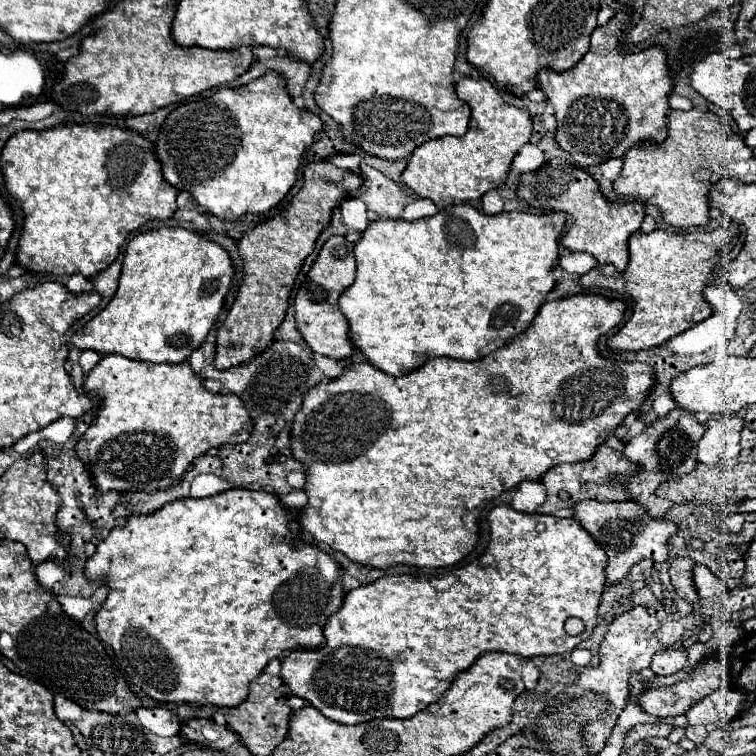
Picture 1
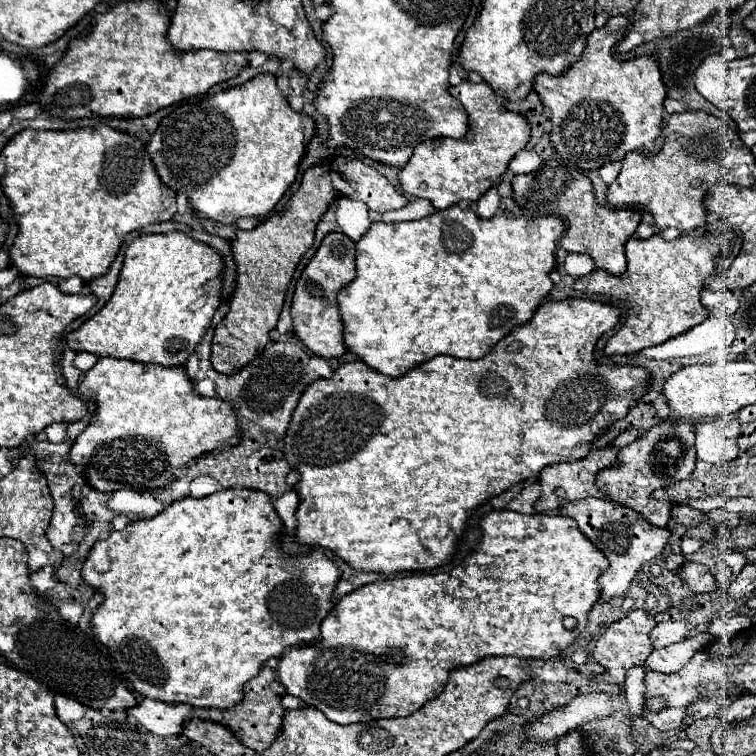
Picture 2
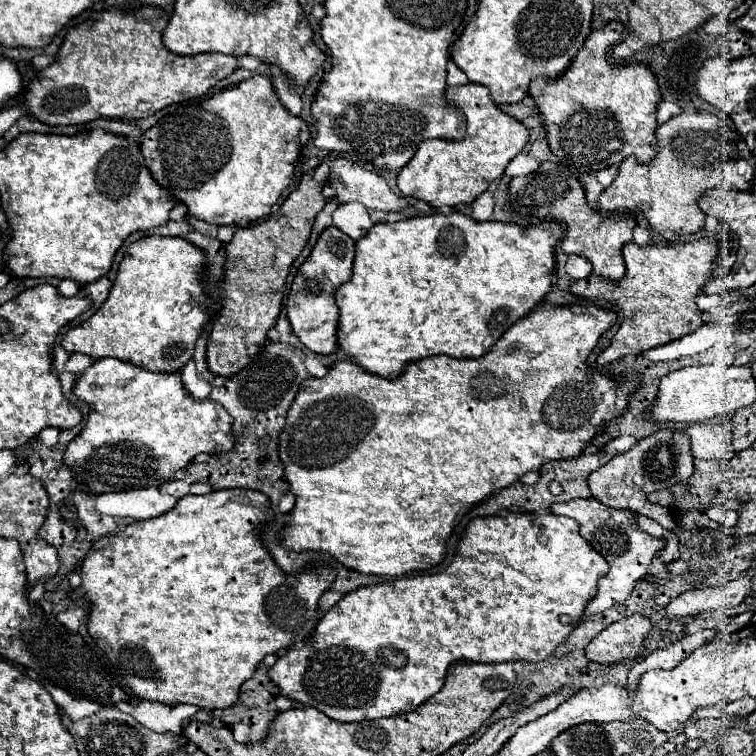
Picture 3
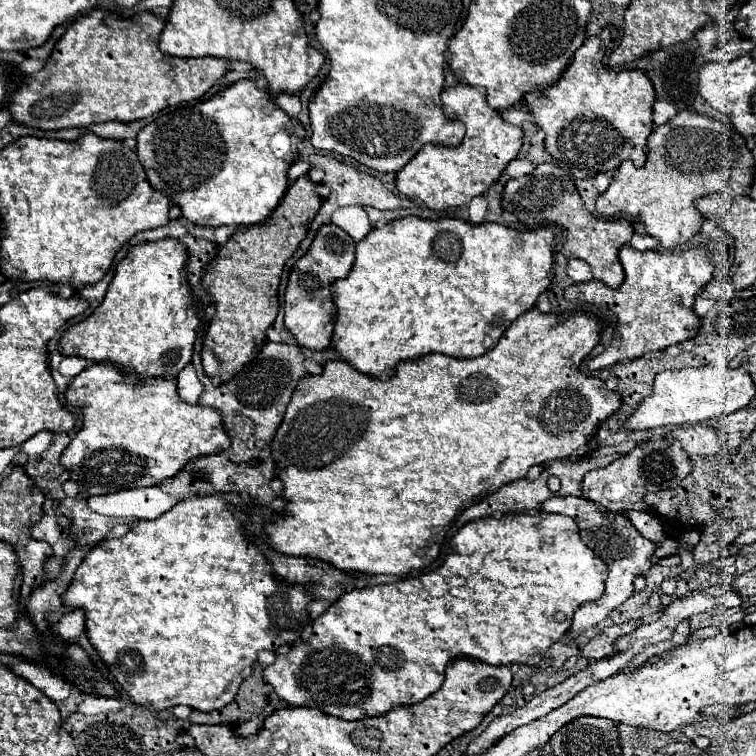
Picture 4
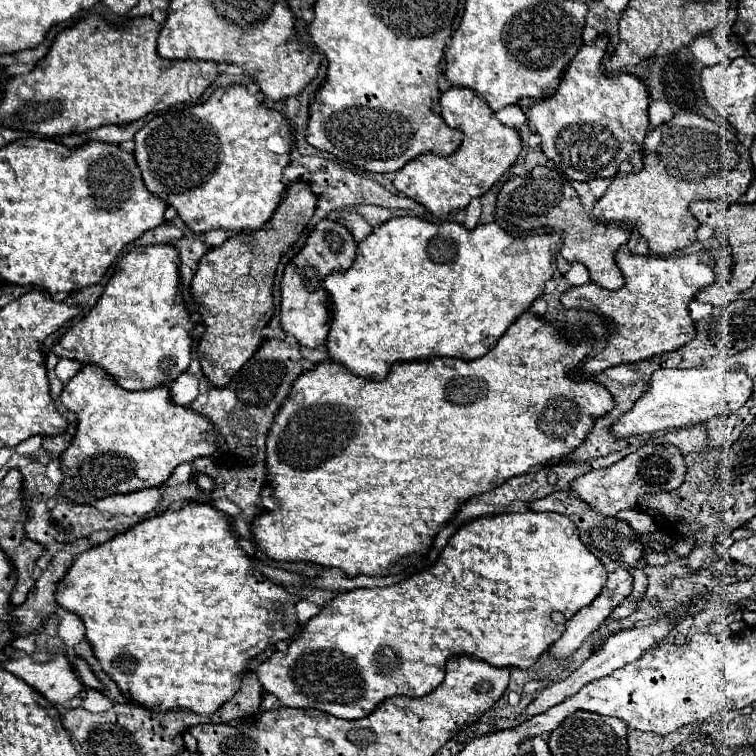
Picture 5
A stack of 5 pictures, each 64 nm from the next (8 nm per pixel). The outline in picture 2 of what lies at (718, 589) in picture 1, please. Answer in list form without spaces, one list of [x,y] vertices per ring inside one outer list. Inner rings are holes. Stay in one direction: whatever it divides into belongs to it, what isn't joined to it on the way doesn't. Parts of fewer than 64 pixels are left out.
[[[688,562],[680,568],[680,580],[694,592],[694,594],[710,594],[718,590],[718,584],[714,580],[714,576],[710,574],[710,570],[702,564],[696,562]]]

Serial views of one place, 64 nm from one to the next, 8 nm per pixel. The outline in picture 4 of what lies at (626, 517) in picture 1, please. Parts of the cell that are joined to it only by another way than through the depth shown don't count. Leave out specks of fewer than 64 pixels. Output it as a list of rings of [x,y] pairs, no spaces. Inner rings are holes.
[[[554,496],[554,498],[550,498],[542,504],[542,510],[544,512],[554,512],[554,514],[566,514],[566,516],[574,518],[580,526],[580,536],[584,538],[584,544],[590,546],[608,564],[608,570],[610,570],[610,574],[604,582],[604,586],[606,586],[604,594],[598,600],[590,600],[582,608],[576,610],[574,620],[572,620],[572,628],[570,628],[568,636],[564,638],[566,642],[570,642],[578,634],[582,634],[586,628],[592,628],[592,626],[600,624],[616,606],[620,606],[622,602],[628,600],[628,596],[632,596],[632,592],[634,592],[632,582],[634,582],[636,576],[642,576],[650,570],[652,554],[658,548],[658,544],[644,538],[624,514],[620,514],[620,512],[610,512],[608,514],[608,510],[604,510],[600,504],[596,504],[588,498]],[[608,518],[610,518],[610,524],[608,524]]]

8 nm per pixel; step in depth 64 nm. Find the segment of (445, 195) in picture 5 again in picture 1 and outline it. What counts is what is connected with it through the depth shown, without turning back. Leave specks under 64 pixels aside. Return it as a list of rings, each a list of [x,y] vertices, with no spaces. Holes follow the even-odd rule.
[[[464,76],[456,84],[456,92],[472,108],[468,132],[462,138],[444,136],[424,142],[416,152],[412,152],[402,174],[402,182],[416,196],[430,198],[438,208],[446,208],[456,202],[472,202],[494,188],[502,188],[506,184],[512,158],[532,134],[530,112],[504,102],[500,92],[490,86],[488,78]]]

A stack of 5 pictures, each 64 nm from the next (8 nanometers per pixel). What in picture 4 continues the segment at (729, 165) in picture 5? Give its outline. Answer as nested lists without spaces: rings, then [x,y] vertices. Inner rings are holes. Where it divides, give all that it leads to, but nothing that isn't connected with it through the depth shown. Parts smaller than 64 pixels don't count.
[[[690,110],[678,112],[670,122],[656,126],[656,130],[648,138],[648,160],[642,168],[636,168],[632,160],[624,160],[616,170],[616,176],[606,192],[602,192],[596,200],[596,214],[604,218],[628,218],[640,220],[646,232],[660,240],[660,250],[670,250],[688,242],[702,226],[702,214],[696,210],[694,200],[712,194],[712,192],[728,192],[728,194],[748,194],[754,180],[754,156],[740,142],[740,134],[722,124],[720,120],[696,114]]]

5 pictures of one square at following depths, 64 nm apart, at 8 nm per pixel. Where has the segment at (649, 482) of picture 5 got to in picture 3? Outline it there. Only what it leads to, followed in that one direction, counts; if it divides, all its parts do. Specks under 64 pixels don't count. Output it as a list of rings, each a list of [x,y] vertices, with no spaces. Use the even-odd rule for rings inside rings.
[[[660,428],[654,434],[638,440],[632,450],[616,454],[606,466],[598,468],[588,478],[588,486],[592,490],[592,496],[602,504],[608,504],[610,508],[618,510],[622,508],[632,510],[636,514],[656,520],[666,530],[674,530],[676,520],[672,518],[672,512],[662,504],[648,502],[648,494],[662,488],[672,488],[674,484],[690,478],[692,472],[694,472],[694,456],[690,450],[688,436],[676,428]]]

